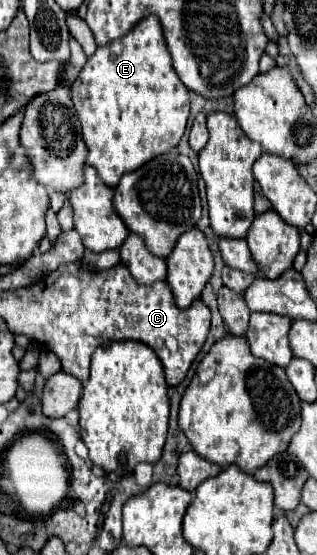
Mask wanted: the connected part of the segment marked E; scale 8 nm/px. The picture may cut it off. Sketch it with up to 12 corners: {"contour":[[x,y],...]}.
{"contour":[[160,20],[72,84],[86,164],[112,188],[178,146],[190,96]]}

